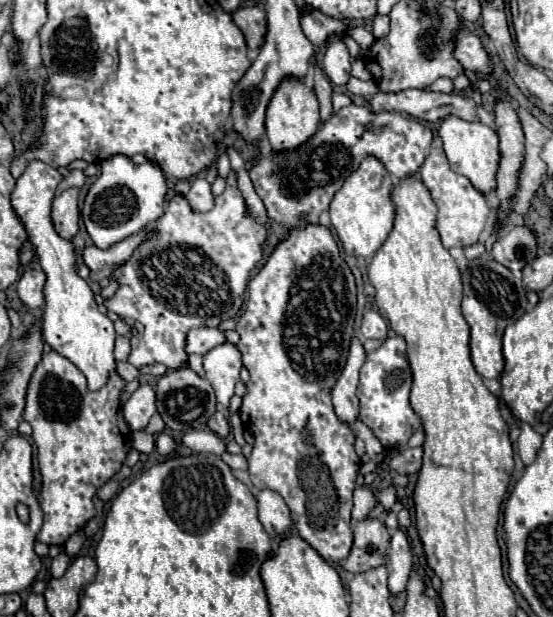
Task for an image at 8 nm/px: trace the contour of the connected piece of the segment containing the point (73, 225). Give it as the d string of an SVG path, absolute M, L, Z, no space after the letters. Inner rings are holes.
M77 187L65 189L61 195L53 199L53 223L61 237L73 239L73 235L79 231L79 207L77 207Z

